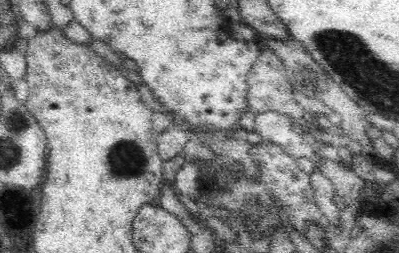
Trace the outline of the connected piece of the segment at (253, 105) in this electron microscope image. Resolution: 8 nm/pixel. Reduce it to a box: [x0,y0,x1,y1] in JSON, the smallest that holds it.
[246,48,313,125]

